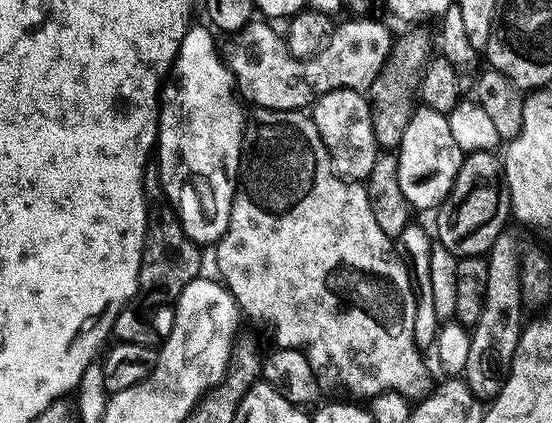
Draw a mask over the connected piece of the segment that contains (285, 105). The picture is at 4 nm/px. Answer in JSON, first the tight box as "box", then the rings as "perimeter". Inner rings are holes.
{"box":[221,18,307,110],"perimeter":[[[255,18],[244,25],[239,32],[231,32],[221,41],[222,61],[228,66],[236,81],[236,91],[247,105],[254,108],[271,108],[272,110],[298,110],[298,100],[302,100],[302,78],[286,78],[286,76],[302,76],[307,61],[296,58],[288,50],[283,33],[274,32],[275,25],[262,18]],[[292,84],[292,88],[290,88]],[[292,90],[292,102],[290,102]],[[296,102],[296,108],[294,106]]]}

